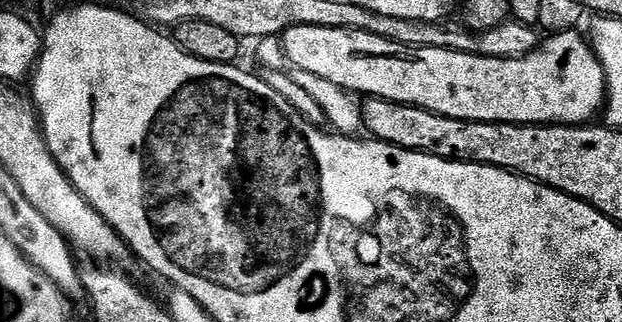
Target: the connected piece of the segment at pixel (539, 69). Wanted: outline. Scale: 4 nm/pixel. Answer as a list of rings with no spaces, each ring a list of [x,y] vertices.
[[[292,27],[281,34],[280,40],[284,51],[288,55],[290,64],[300,71],[312,71],[312,75],[320,75],[320,79],[328,79],[328,83],[336,83],[341,89],[351,95],[365,95],[366,97],[379,97],[385,101],[395,101],[401,105],[415,105],[433,113],[439,113],[452,119],[465,121],[499,121],[502,125],[585,125],[593,122],[594,117],[603,112],[606,103],[606,73],[602,70],[602,61],[590,50],[590,45],[581,37],[581,32],[556,33],[547,36],[538,48],[527,57],[516,59],[496,59],[495,57],[481,57],[460,51],[447,49],[409,49],[400,43],[392,43],[392,39],[380,39],[380,35],[368,35],[368,31],[355,29],[325,29],[324,27]]]

